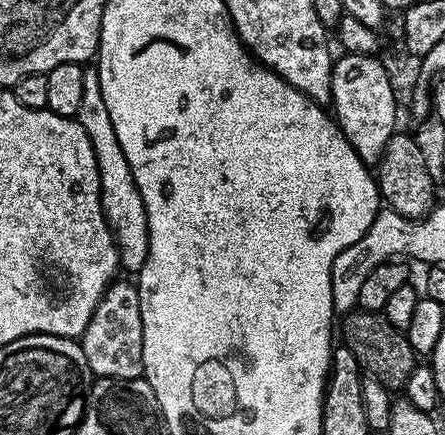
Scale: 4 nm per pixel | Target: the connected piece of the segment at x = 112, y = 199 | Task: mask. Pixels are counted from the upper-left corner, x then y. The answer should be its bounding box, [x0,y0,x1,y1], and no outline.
[77,68,149,276]

